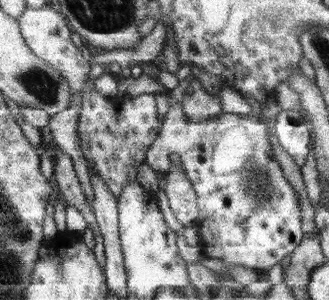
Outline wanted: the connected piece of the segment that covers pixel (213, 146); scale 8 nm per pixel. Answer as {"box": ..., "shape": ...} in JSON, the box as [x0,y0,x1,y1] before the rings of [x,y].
{"box":[147,87,301,270],"shape":[[[171,87],[158,95],[171,101],[171,108],[163,119],[158,139],[147,153],[147,165],[158,174],[165,174],[173,166],[172,154],[181,157],[187,178],[192,182],[198,196],[199,216],[196,227],[205,257],[218,259],[226,265],[242,265],[248,269],[268,270],[283,257],[290,257],[291,251],[300,243],[301,213],[295,189],[290,185],[280,165],[271,154],[267,127],[249,116],[235,113],[222,113],[204,121],[191,121],[187,118],[183,104],[170,97]]]}

